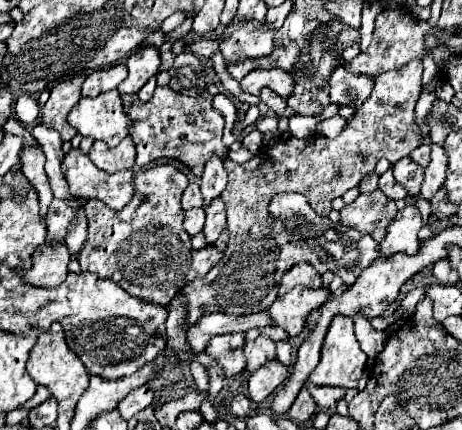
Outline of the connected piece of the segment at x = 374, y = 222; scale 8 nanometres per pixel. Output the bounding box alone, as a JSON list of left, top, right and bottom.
[340,189,396,241]

